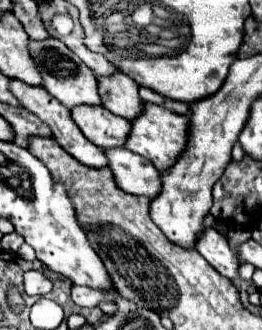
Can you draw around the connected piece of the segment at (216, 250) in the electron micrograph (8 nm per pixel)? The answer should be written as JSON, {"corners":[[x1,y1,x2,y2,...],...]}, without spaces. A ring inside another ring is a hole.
{"corners":[[207,227,195,241,195,249,211,263,211,267,215,267,221,275,225,275,227,279,237,279,237,259,231,253,227,239,215,231,213,227]]}

